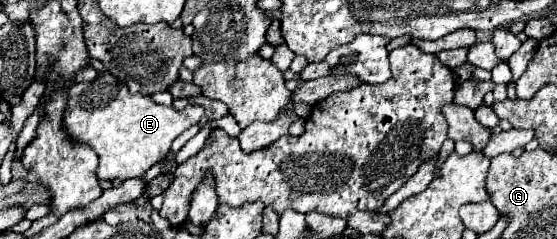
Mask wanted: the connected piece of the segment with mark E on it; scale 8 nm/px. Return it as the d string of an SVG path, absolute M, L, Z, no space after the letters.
M101 74L93 82L79 82L69 90L65 110L65 130L77 138L75 142L91 146L99 154L99 180L127 180L143 176L151 166L161 162L172 142L203 118L203 106L189 104L183 110L155 103L151 96L129 94L129 88L115 76Z

